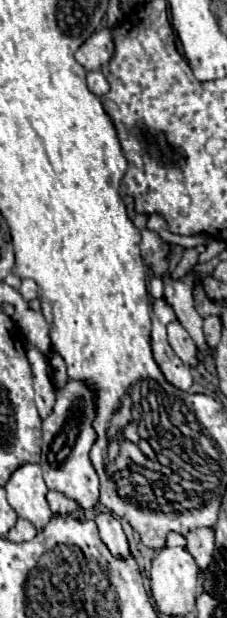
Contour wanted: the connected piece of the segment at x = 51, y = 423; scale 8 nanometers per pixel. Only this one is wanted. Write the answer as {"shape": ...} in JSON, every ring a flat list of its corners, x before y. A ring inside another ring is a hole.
{"shape":[[68,381,66,387,56,389,56,405,50,417,42,421,44,443,40,467,46,487,74,499,82,509,94,509,98,505,98,475,90,463,90,447,96,441,92,419,96,415,94,393,82,381]]}

